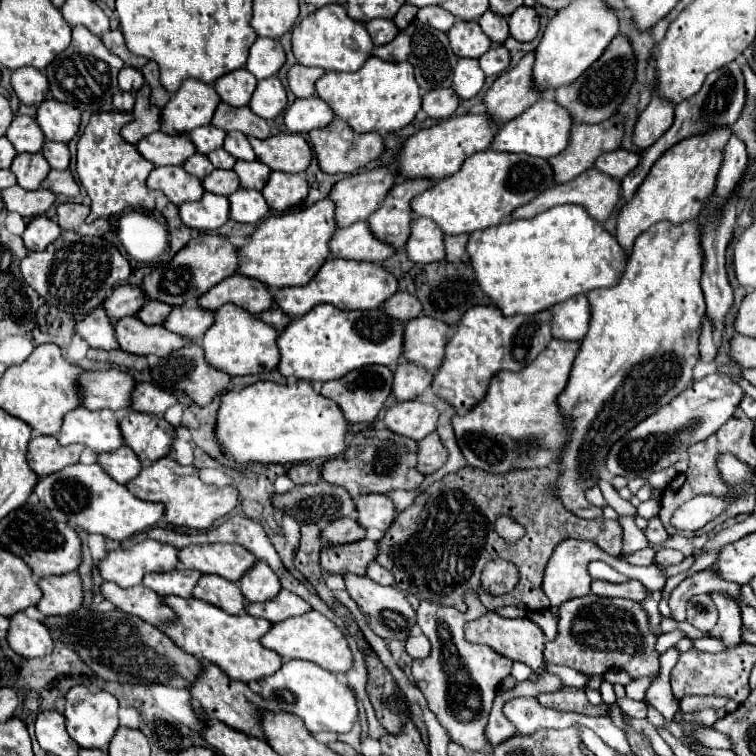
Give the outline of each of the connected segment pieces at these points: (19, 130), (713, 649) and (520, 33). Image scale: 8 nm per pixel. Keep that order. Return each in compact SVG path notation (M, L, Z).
M15 116L7 130L7 138L17 152L41 152L45 142L39 124L29 116Z
M711 637L696 639L693 647L697 650L710 653L718 653L726 649L723 641L720 638Z
M519 6L519 10L515 10L509 16L509 30L511 36L519 42L529 42L537 36L539 32L539 16L533 8L529 6Z

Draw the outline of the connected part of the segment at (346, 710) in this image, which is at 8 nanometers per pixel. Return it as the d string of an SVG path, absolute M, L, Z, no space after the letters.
M291 660L285 662L273 676L267 676L259 680L263 686L261 696L273 710L285 710L291 714L297 714L303 718L309 732L335 732L343 734L351 730L351 724L355 724L359 716L355 692L341 682L333 672L321 668L315 662L307 660Z

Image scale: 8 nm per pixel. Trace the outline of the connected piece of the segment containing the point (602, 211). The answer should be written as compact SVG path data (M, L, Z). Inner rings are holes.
M589 168L587 172L579 174L575 180L571 180L567 184L557 184L551 190L545 190L543 194L539 194L539 198L535 198L535 202L529 202L527 206L515 210L513 218L533 218L557 204L581 204L587 208L591 218L597 218L597 222L605 222L613 214L613 210L619 202L619 196L621 196L621 182L617 178L611 178L609 174L599 172L597 168Z

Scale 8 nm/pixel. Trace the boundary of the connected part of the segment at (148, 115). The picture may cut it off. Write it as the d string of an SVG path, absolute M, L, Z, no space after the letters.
M147 84L137 92L133 120L121 130L121 136L131 144L137 144L141 138L157 132L161 126L161 110L149 102L149 92L151 88Z

